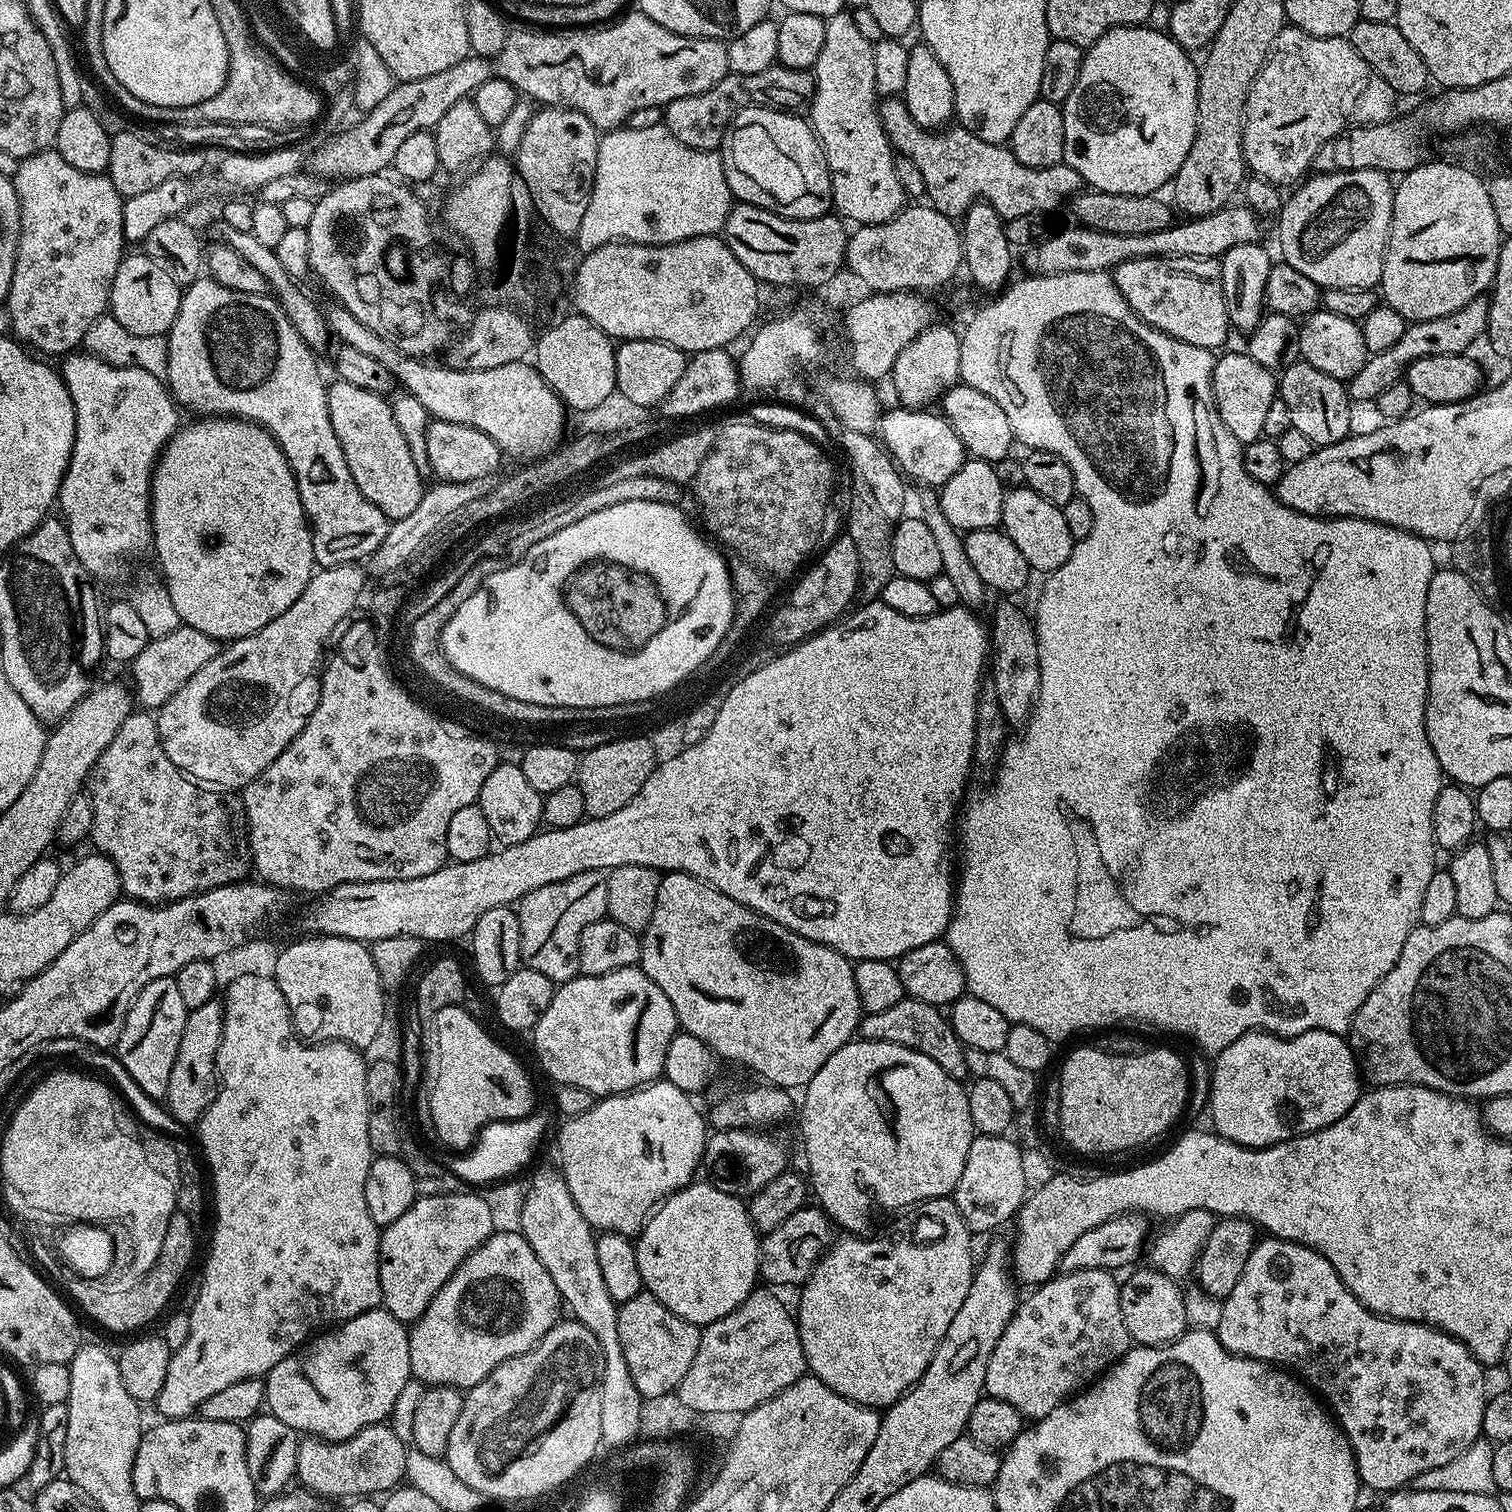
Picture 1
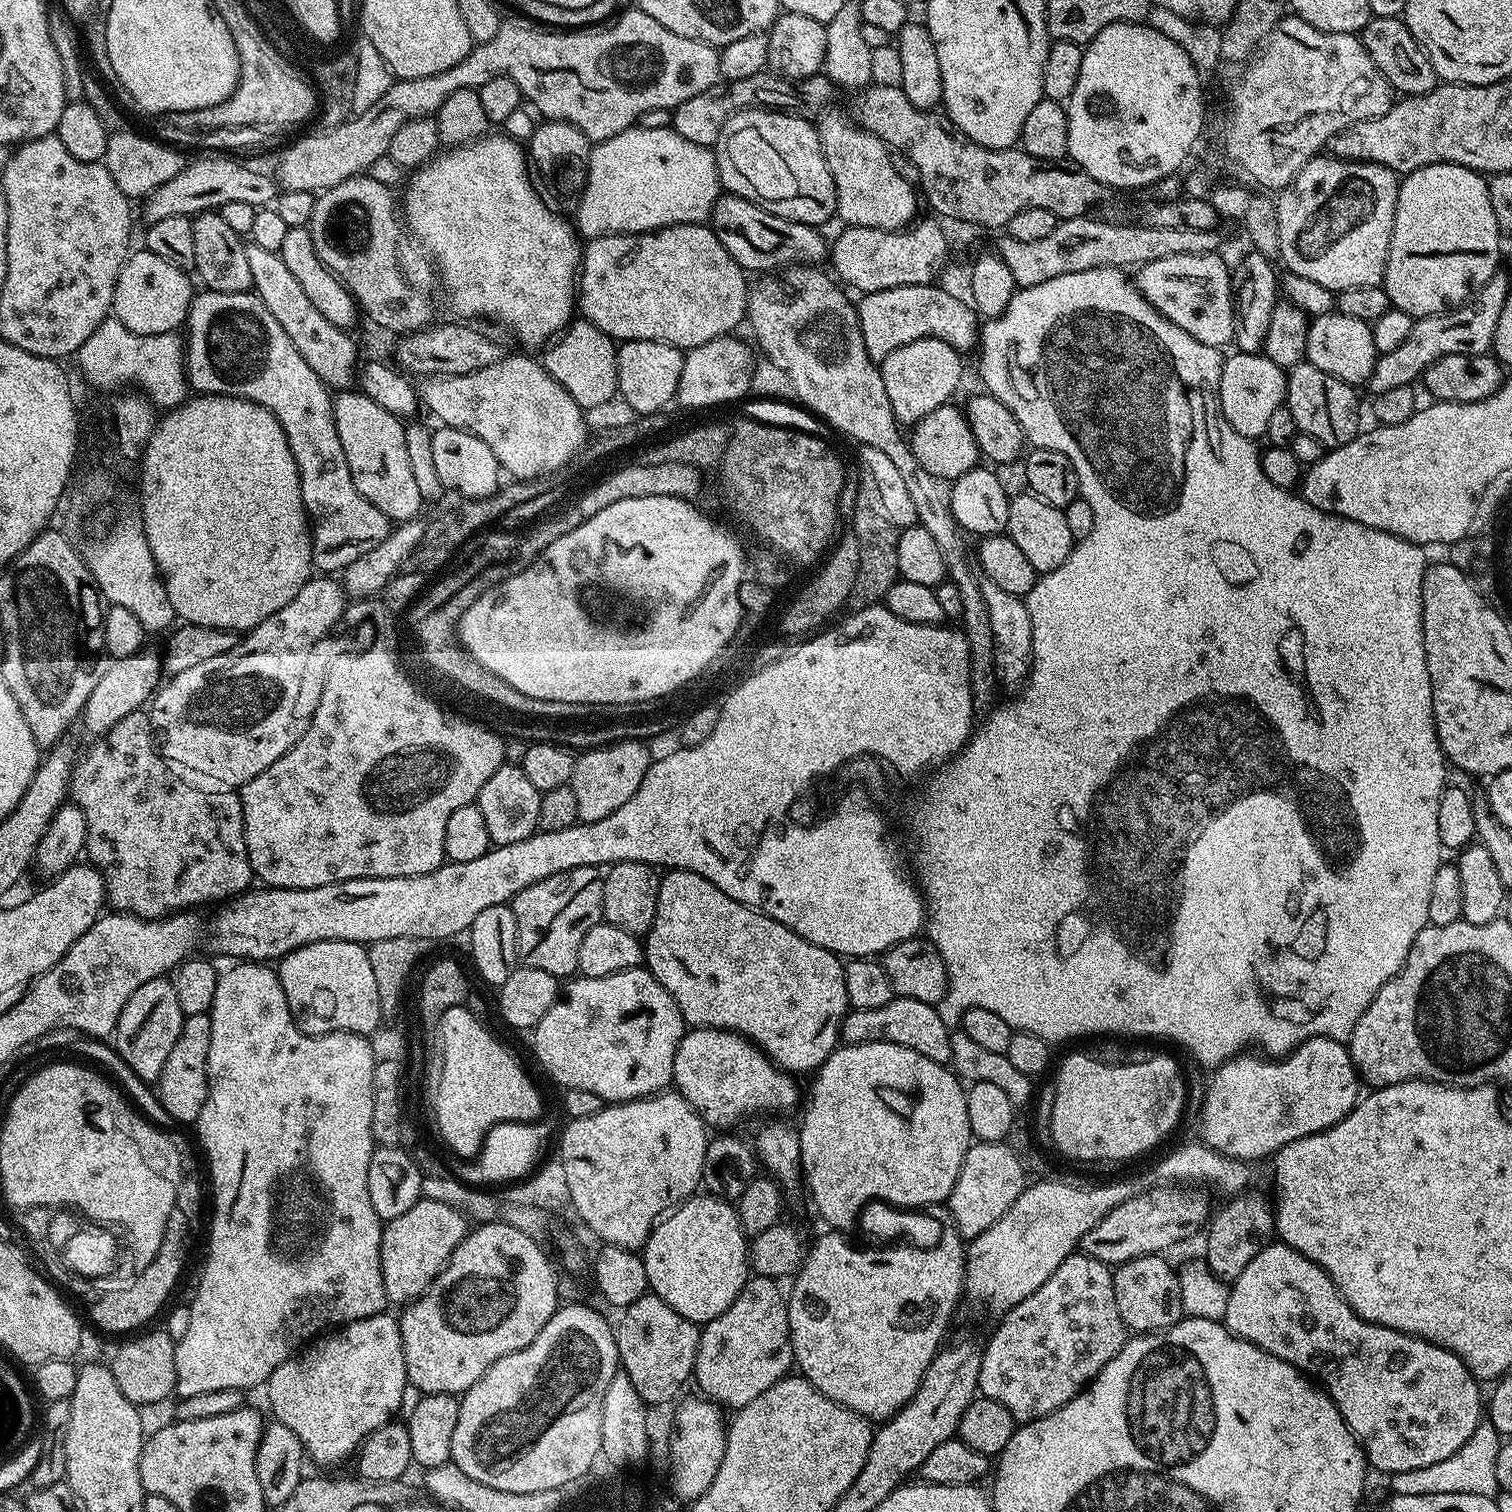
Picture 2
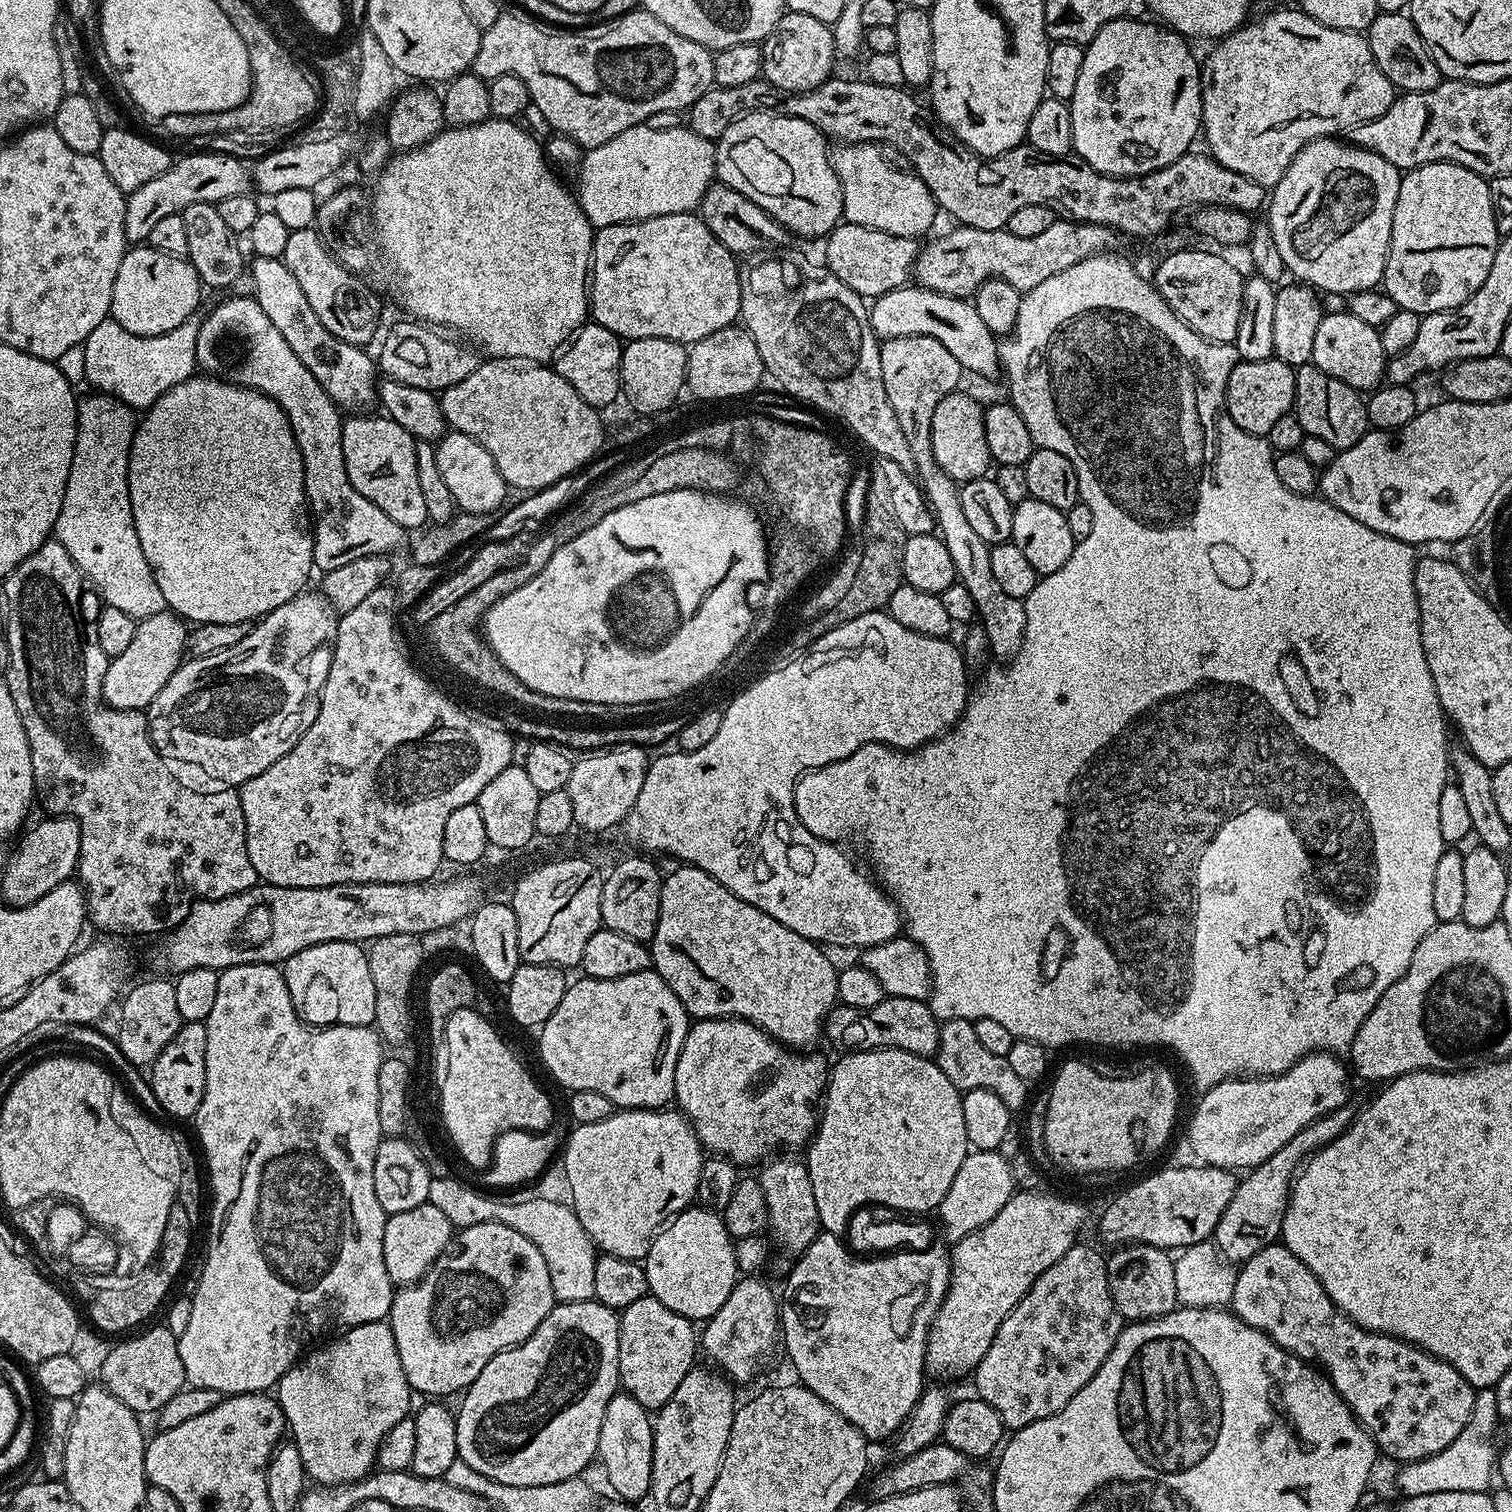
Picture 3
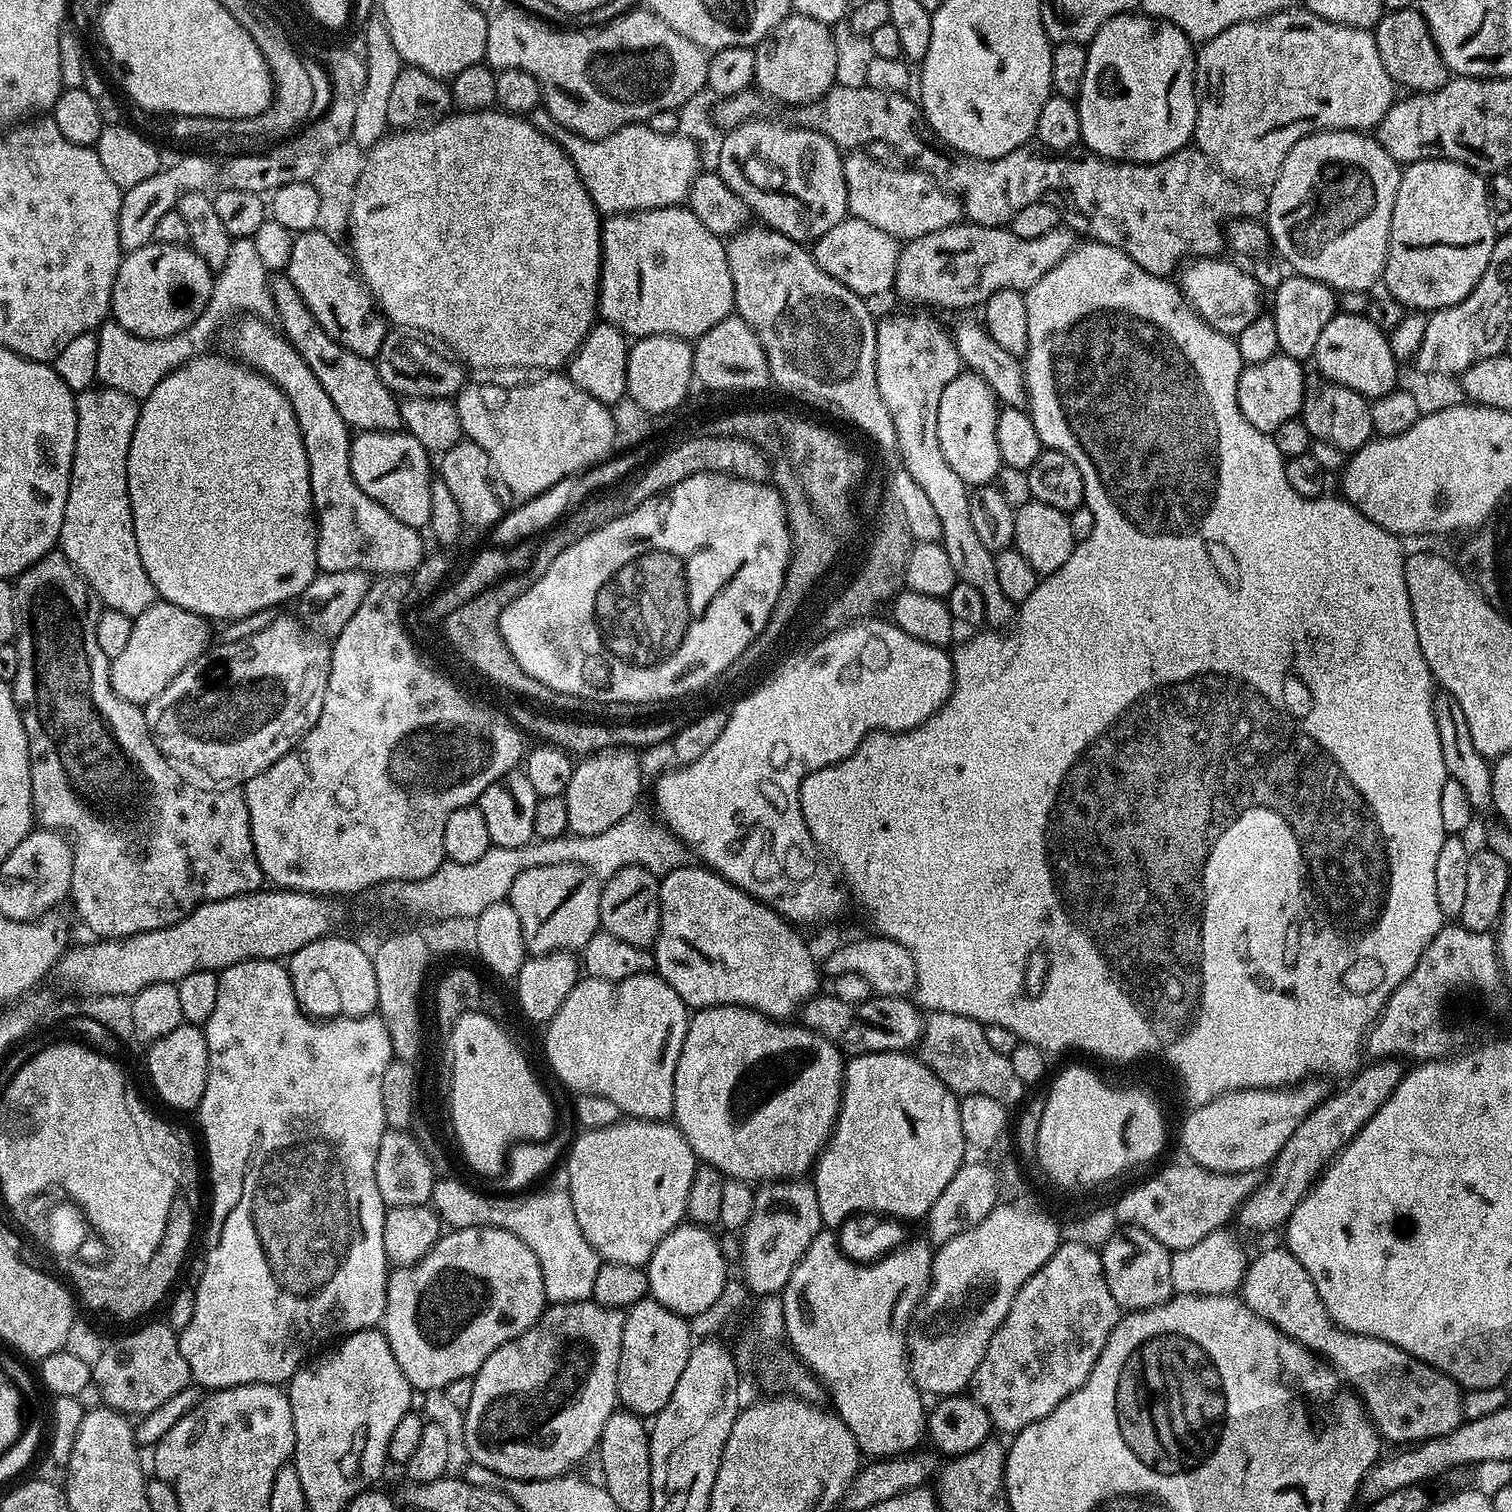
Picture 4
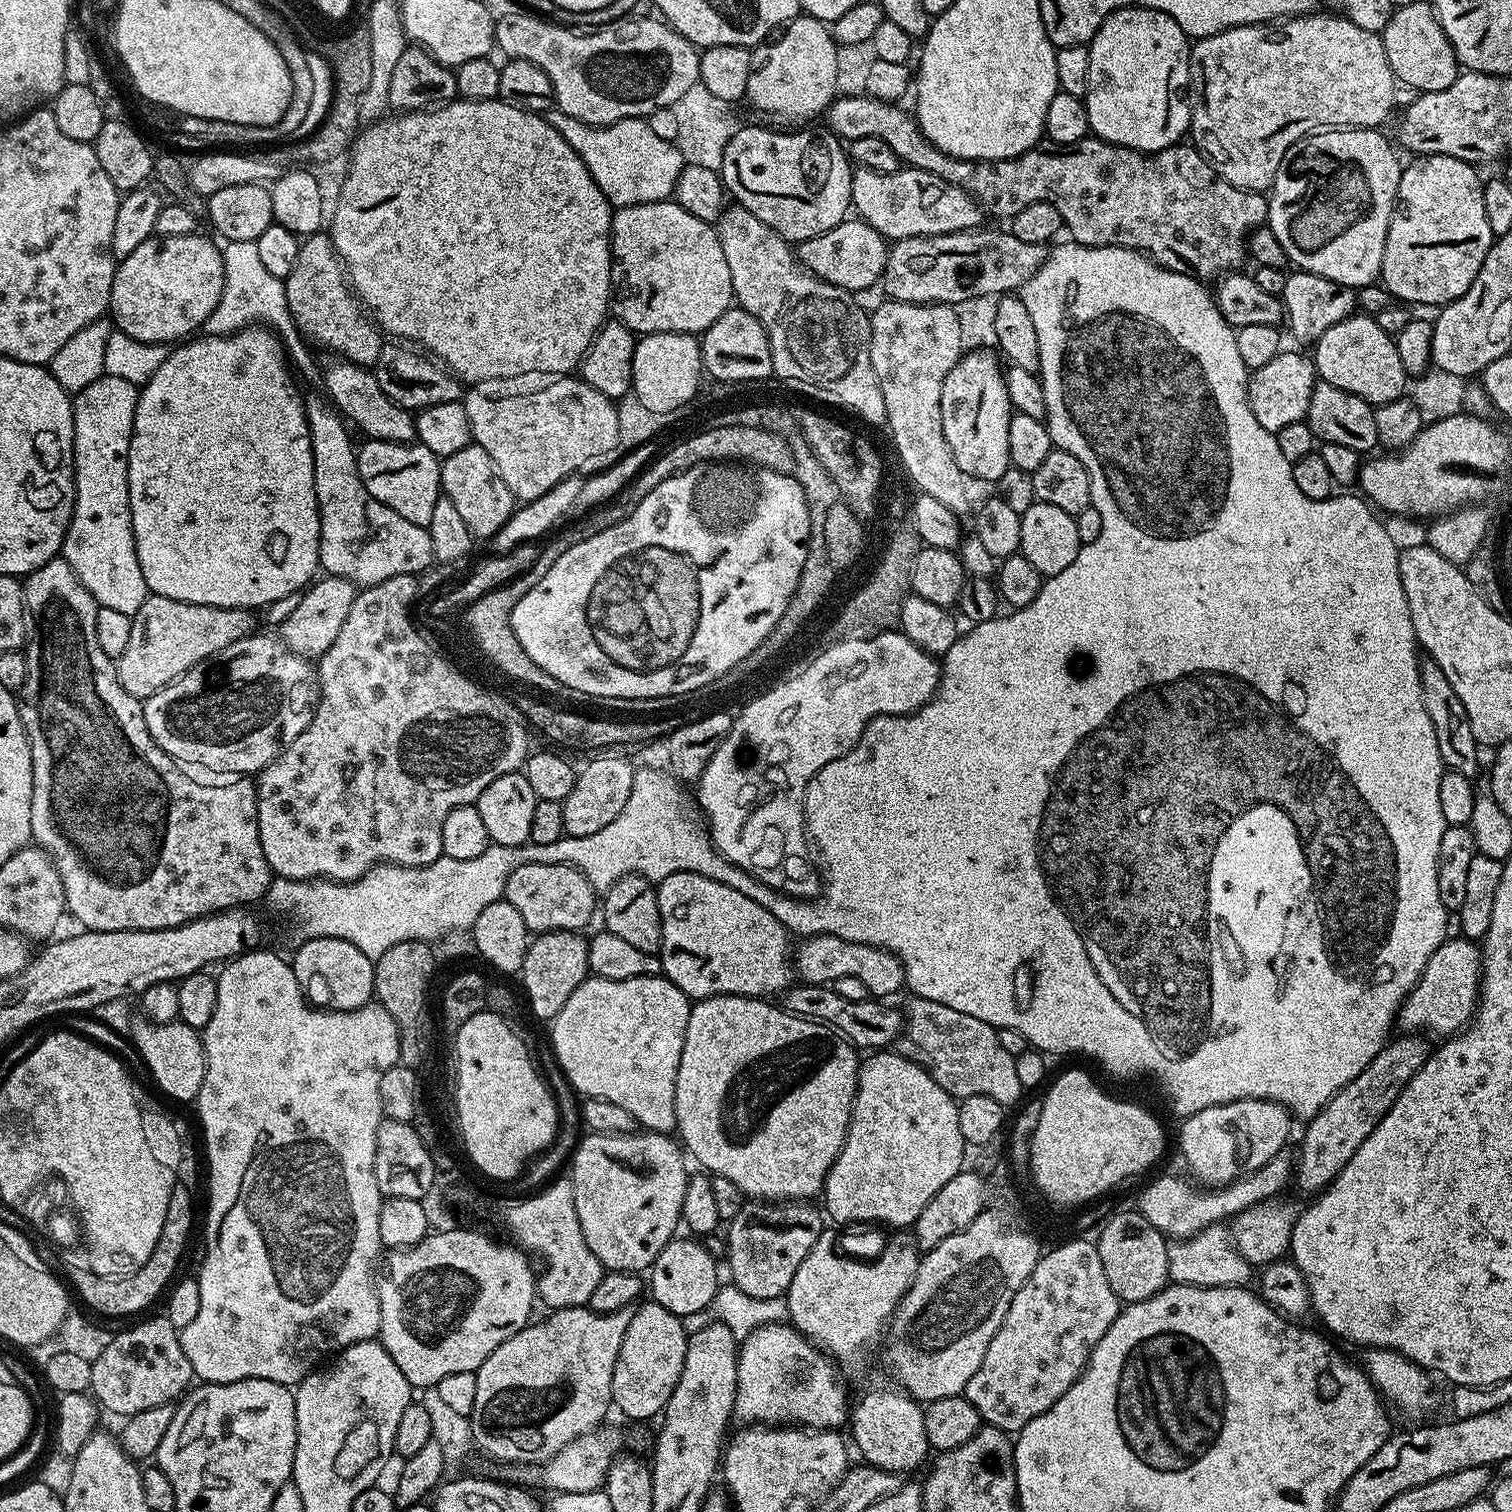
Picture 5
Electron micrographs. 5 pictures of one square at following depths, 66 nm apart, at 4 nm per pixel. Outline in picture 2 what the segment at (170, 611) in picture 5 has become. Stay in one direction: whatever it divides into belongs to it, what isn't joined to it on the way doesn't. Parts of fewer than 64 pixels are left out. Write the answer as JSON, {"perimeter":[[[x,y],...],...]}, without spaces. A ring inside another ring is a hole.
{"perimeter":[[[141,650],[121,660],[112,660],[109,668],[96,676],[96,685],[90,690],[90,698],[86,698],[82,713],[82,725],[92,738],[104,737],[122,718],[141,711],[151,701],[162,678],[162,660],[157,653],[155,656],[148,651]]]}

